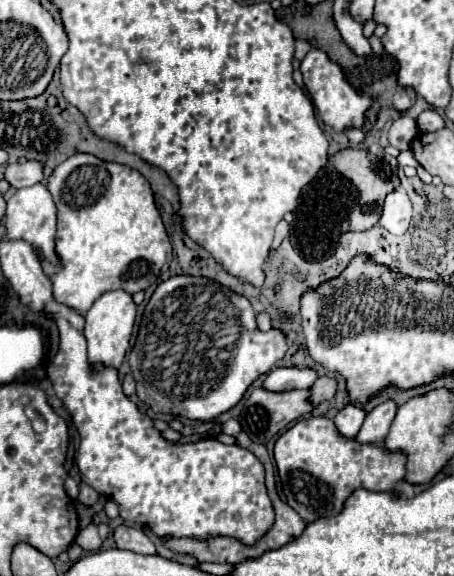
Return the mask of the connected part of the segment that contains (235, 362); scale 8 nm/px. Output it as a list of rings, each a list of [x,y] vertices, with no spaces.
[[[172,276],[158,284],[150,302],[146,304],[128,364],[136,380],[138,398],[146,402],[154,412],[184,416],[188,420],[212,420],[236,406],[246,388],[258,376],[270,372],[284,354],[284,334],[276,328],[260,332],[256,328],[256,314],[252,304],[244,296],[208,278]]]

